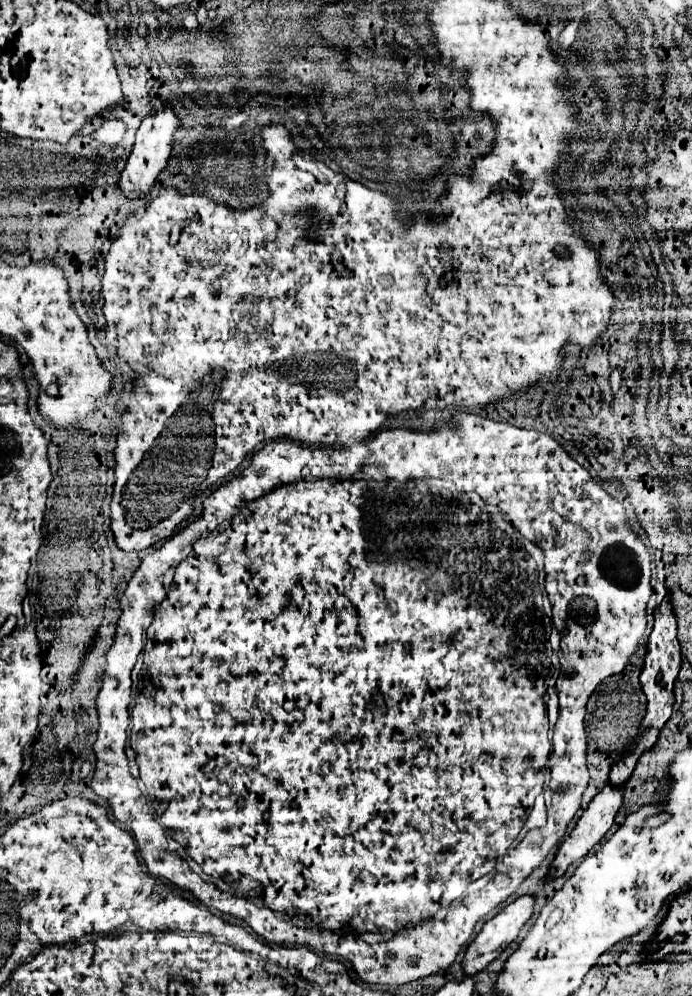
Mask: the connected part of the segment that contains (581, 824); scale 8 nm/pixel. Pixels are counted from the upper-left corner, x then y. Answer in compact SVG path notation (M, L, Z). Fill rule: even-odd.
M607 783L607 785L593 797L593 801L589 803L589 807L585 809L585 813L583 813L581 819L577 821L577 825L575 825L575 829L571 831L571 835L561 843L561 847L559 847L559 851L557 851L557 857L555 857L553 865L551 865L551 875L549 875L547 881L555 879L555 877L561 877L571 863L575 863L575 861L579 861L581 857L585 857L585 855L605 837L605 833L607 833L607 831L611 829L611 825L613 825L613 819L615 819L617 811L619 811L621 805L623 805L623 793L625 793L625 785L623 785L623 789L613 789L613 787Z

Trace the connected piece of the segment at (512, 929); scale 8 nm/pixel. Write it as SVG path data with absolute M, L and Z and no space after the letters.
M521 895L491 921L487 921L467 949L467 955L463 959L463 971L475 975L483 971L493 959L497 959L519 937L519 931L533 915L533 905L533 895Z

